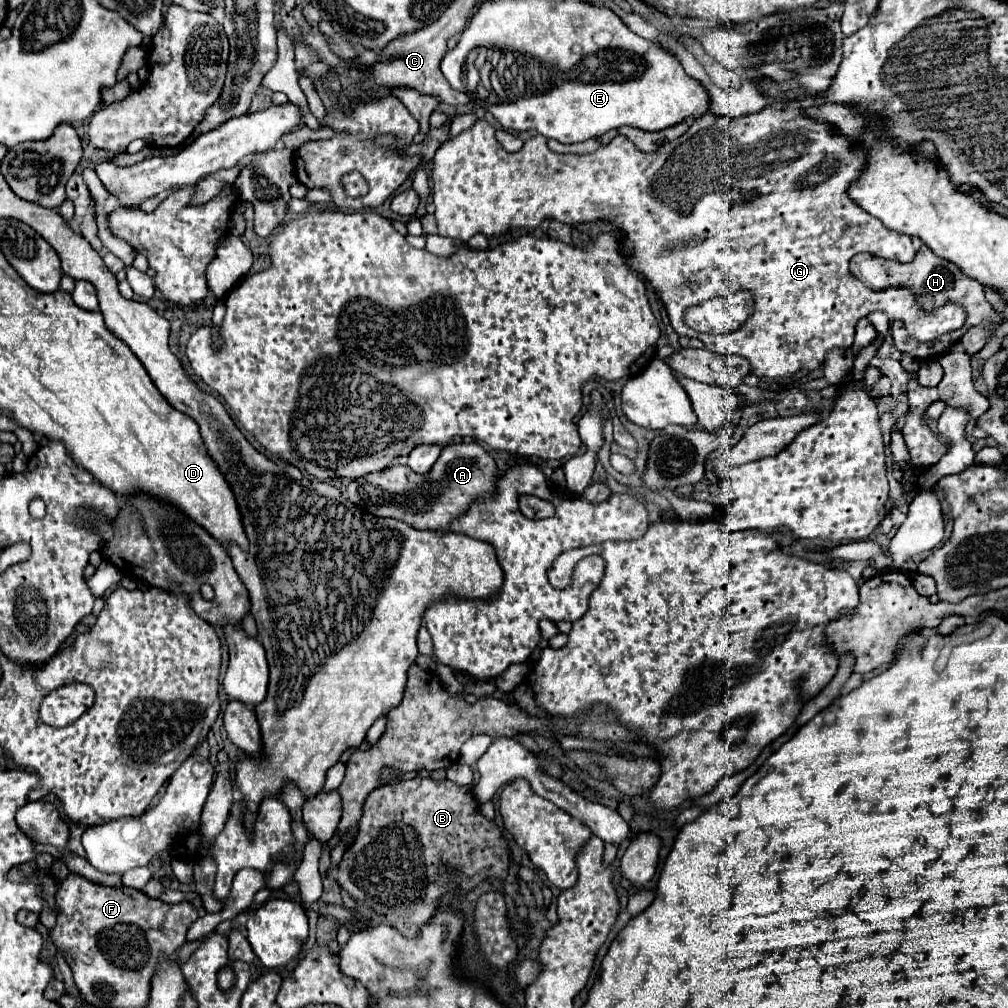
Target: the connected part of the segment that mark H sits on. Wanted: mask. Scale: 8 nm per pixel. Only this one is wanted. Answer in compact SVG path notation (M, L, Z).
M921 246L915 260L909 264L877 258L877 256L869 256L869 254L857 254L855 258L851 258L851 274L871 290L887 290L891 286L907 288L915 294L917 304L927 312L935 312L937 308L945 306L945 304L963 306L967 312L967 320L965 320L967 324L963 328L959 328L957 334L965 334L969 326L977 326L983 322L991 322L995 328L999 328L1003 324L1001 314L987 302L983 286L979 286L979 282L967 278L959 268L955 268L955 264L945 262L939 256L935 256L931 252L931 248L927 248L927 246Z

